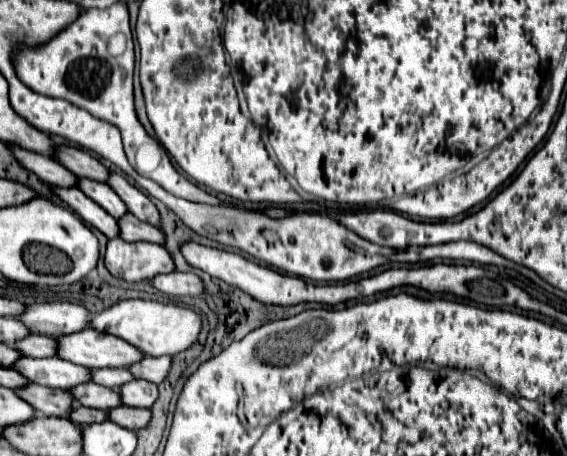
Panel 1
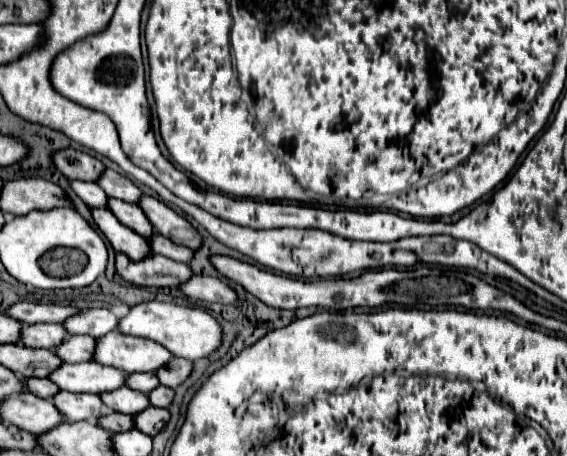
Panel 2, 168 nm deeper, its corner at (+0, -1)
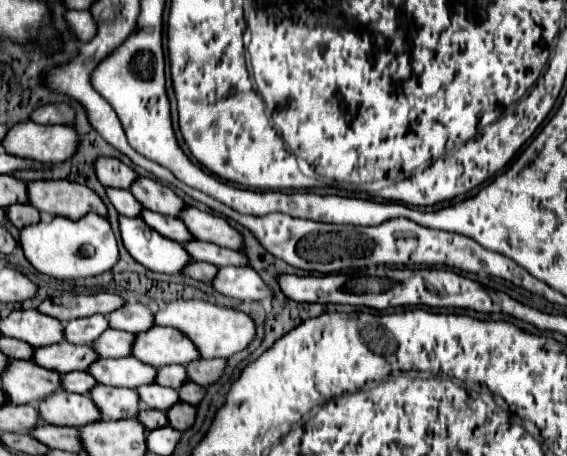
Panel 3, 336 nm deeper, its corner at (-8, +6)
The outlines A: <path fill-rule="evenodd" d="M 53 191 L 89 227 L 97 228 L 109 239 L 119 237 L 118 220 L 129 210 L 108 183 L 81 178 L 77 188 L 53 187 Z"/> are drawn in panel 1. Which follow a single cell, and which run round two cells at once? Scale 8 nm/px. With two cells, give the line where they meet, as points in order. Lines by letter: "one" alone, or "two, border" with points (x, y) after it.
A: two, border (77, 188), (81, 189), (117, 220)

